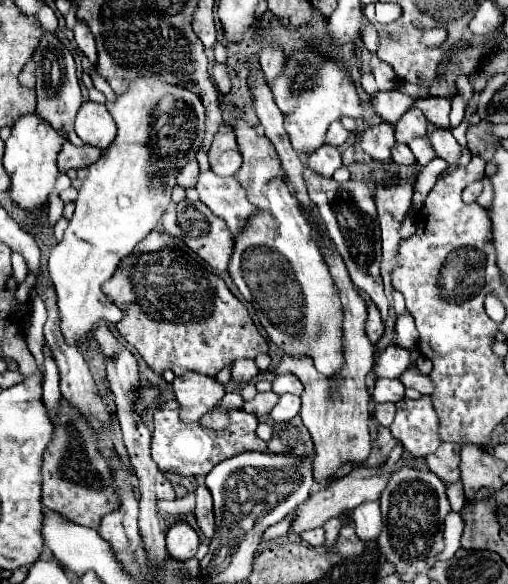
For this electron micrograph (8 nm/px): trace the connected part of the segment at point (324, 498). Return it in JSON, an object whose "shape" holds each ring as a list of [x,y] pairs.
{"shape":[[[389,456],[381,472],[377,472],[377,468],[369,468],[369,470],[367,470],[367,476],[365,476],[365,468],[357,468],[357,470],[353,470],[351,474],[347,474],[347,476],[343,476],[343,478],[337,478],[329,488],[321,488],[321,490],[317,490],[315,494],[311,494],[309,500],[307,500],[307,504],[303,504],[303,508],[297,508],[297,510],[295,510],[295,520],[293,520],[291,532],[299,534],[301,530],[311,530],[311,528],[323,526],[329,518],[335,518],[335,516],[339,516],[339,514],[345,512],[345,510],[353,510],[353,508],[359,506],[361,502],[377,500],[379,494],[383,492],[383,488],[387,486],[387,480],[391,478],[391,472],[393,472],[393,466],[395,466],[397,460],[399,460],[399,458]]]}

